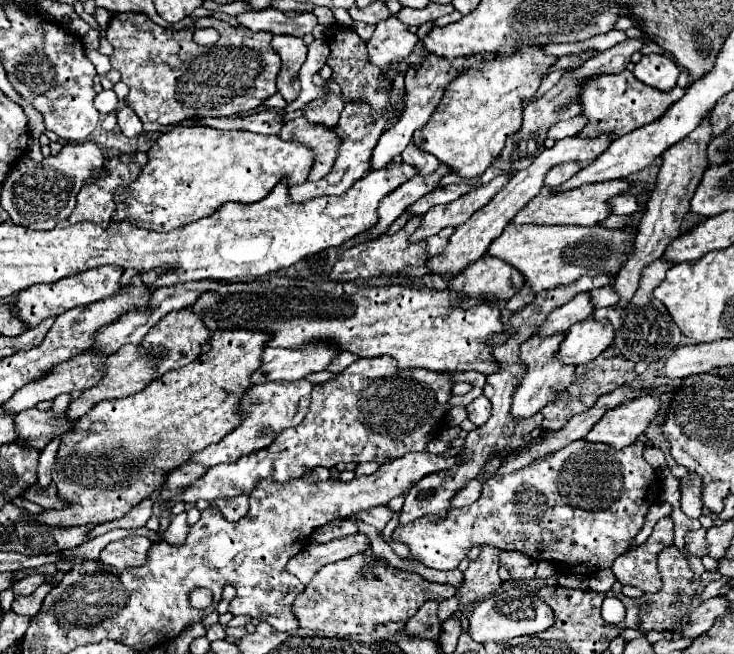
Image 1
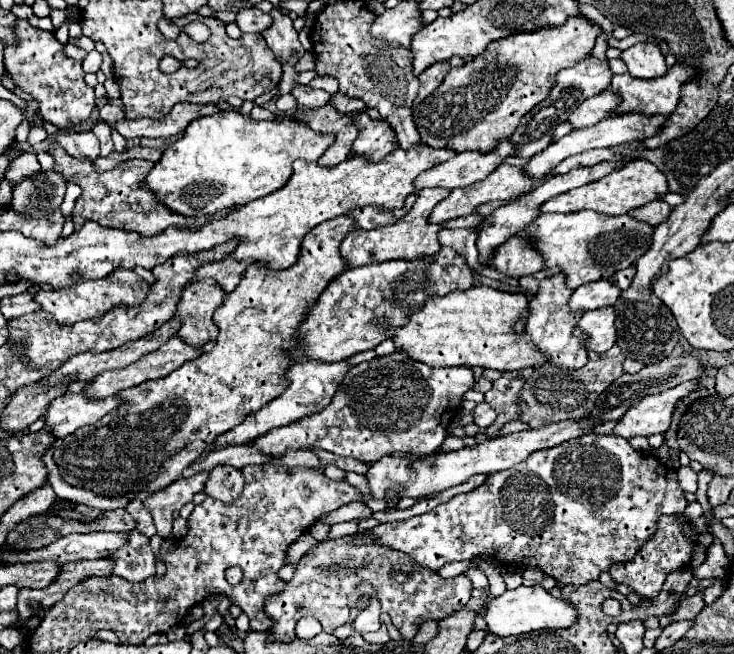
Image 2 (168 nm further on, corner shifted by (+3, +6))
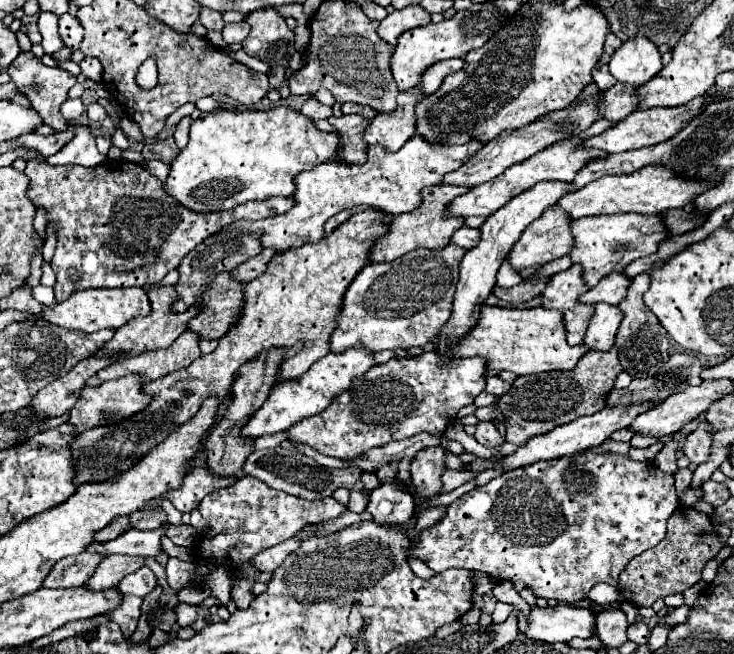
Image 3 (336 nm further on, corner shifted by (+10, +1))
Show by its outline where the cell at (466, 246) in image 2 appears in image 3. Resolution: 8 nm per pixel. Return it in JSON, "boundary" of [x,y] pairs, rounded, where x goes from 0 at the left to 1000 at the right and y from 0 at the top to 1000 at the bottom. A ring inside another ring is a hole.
{"boundary":[[[628,346],[628,349],[617,358],[614,370],[617,370],[617,373],[623,373],[623,376],[628,376],[628,379],[644,379],[644,376],[650,376],[653,361],[655,361],[655,358],[653,358],[653,352],[644,352],[644,349]]]}

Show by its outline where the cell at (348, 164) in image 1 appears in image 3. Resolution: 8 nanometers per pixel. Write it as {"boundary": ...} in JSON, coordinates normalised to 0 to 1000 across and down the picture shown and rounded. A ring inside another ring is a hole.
{"boundary":[[[571,131],[544,141],[544,162],[538,171],[514,174],[495,205],[497,220],[516,220],[527,232],[541,232],[565,205],[563,165],[574,153]]]}

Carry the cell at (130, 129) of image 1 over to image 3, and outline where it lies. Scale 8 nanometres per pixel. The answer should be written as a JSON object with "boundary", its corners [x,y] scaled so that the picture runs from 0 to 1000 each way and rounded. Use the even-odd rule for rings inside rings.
{"boundary":[[[127,156],[127,159],[119,162],[119,177],[121,177],[121,183],[124,183],[127,190],[138,190],[138,187],[146,180],[146,171],[143,171],[143,165],[140,165],[138,159]]]}

